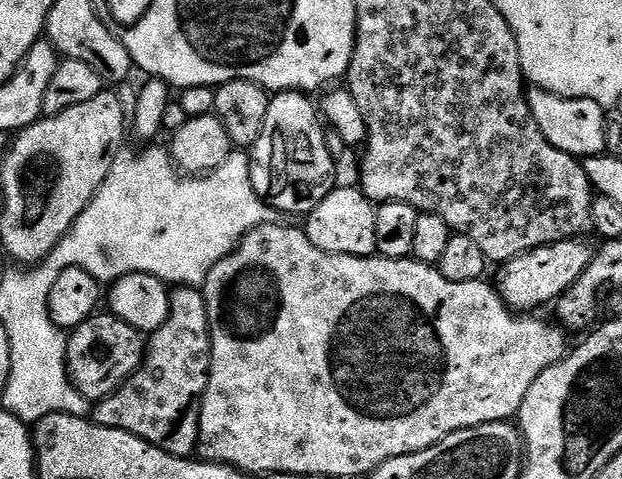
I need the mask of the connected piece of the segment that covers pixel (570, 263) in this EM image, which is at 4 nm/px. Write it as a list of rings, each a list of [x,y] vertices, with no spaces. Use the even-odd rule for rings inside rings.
[[[583,239],[558,241],[502,262],[498,266],[497,288],[499,297],[507,304],[507,308],[512,311],[535,311],[531,309],[539,309],[542,305],[549,304],[551,300],[552,304],[562,297],[566,289],[573,287],[573,283],[581,279],[581,271],[589,267],[593,249],[585,242],[586,240]]]

